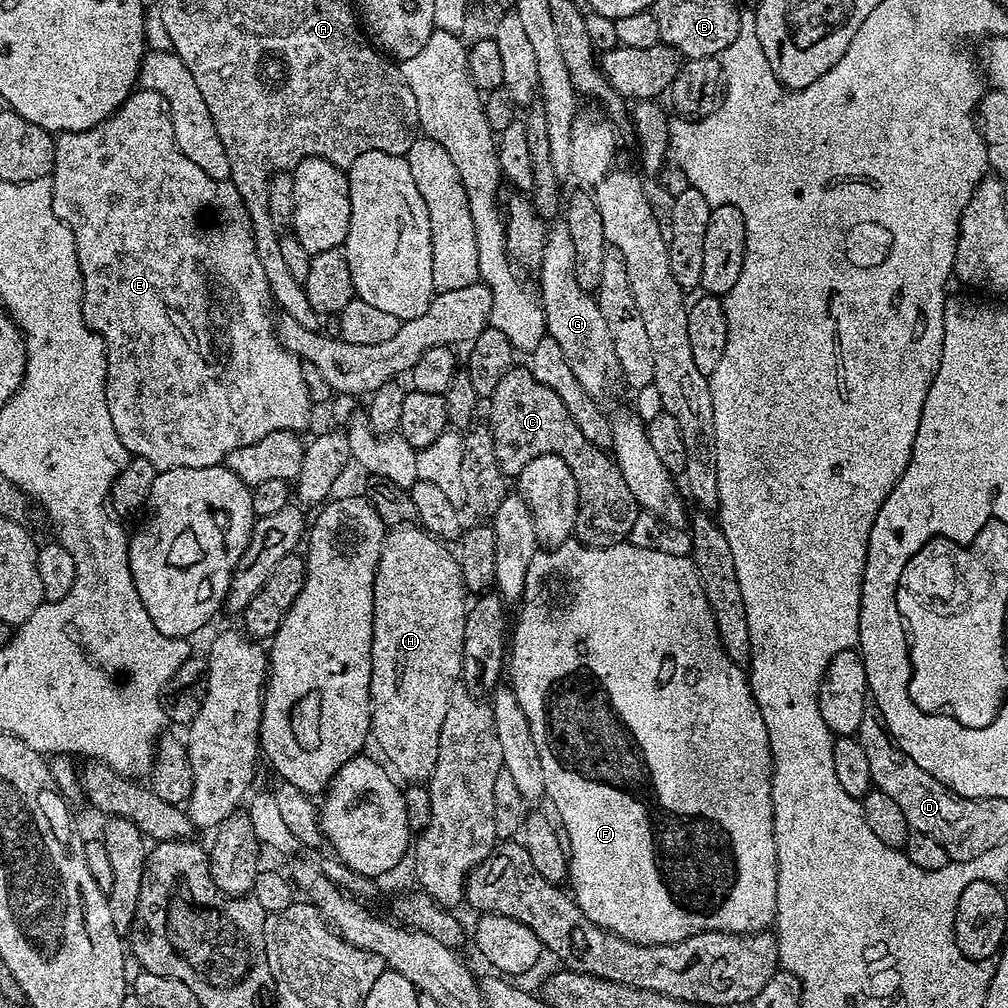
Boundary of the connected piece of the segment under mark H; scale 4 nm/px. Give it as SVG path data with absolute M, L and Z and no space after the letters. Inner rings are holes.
M401 526L393 528L385 535L384 545L378 558L376 567L376 577L372 587L372 661L370 662L370 690L368 691L368 703L372 710L372 726L370 729L371 739L376 740L380 747L380 752L385 756L387 767L401 781L420 780L432 775L434 762L436 761L436 739L440 736L440 727L446 714L448 705L448 696L453 688L457 687L458 681L462 676L462 665L464 663L464 613L466 604L460 600L459 579L460 567L456 564L455 555L444 548L437 537L428 535L423 528L419 526Z

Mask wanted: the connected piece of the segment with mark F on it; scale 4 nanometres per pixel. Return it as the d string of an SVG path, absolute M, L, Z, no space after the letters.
M575 538L555 545L551 550L537 551L529 568L526 570L524 595L519 601L520 617L516 620L516 629L510 632L510 651L506 656L506 676L510 679L510 687L517 696L518 706L522 708L529 723L530 734L537 750L538 761L541 763L542 778L544 779L544 796L556 807L560 815L560 824L568 835L566 855L568 863L567 879L572 882L571 895L587 920L620 936L634 944L677 944L680 940L690 938L703 932L738 932L751 934L767 929L776 919L776 851L774 850L774 826L772 825L772 755L770 754L770 738L766 734L766 722L762 722L762 714L752 697L752 689L745 673L733 657L724 652L722 642L718 638L718 630L714 618L710 614L710 606L706 602L706 594L702 594L702 586L698 582L698 574L694 570L691 559L687 555L675 556L672 552L659 552L656 548L643 548L640 544L625 542L606 546L605 548L590 548L581 544Z

